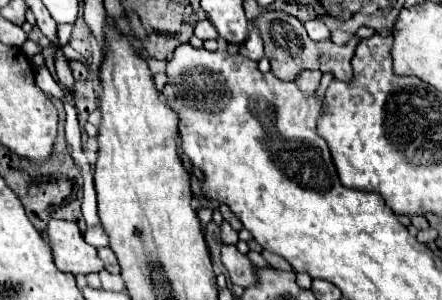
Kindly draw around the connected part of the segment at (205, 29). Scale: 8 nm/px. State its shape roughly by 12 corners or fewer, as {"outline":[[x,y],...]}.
{"outline":[[209,20],[195,26],[195,36],[201,40],[219,38]]}

